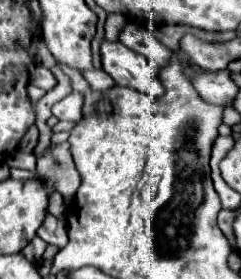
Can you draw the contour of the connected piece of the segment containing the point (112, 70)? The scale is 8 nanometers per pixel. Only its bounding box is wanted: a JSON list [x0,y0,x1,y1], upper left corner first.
[101,40,163,96]

